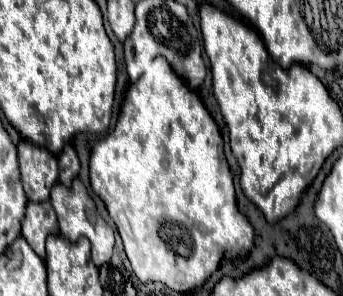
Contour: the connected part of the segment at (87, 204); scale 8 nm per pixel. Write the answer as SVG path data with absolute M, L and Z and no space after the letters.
M80 178L74 180L72 188L64 188L64 184L54 184L52 192L50 192L50 202L56 210L56 216L58 216L58 224L60 224L60 236L70 240L70 242L76 242L80 236L86 236L90 240L90 250L92 250L92 262L96 266L102 266L110 260L112 256L112 250L114 250L114 230L106 224L106 220L96 212L96 204L94 200L90 198L86 186L80 182Z

